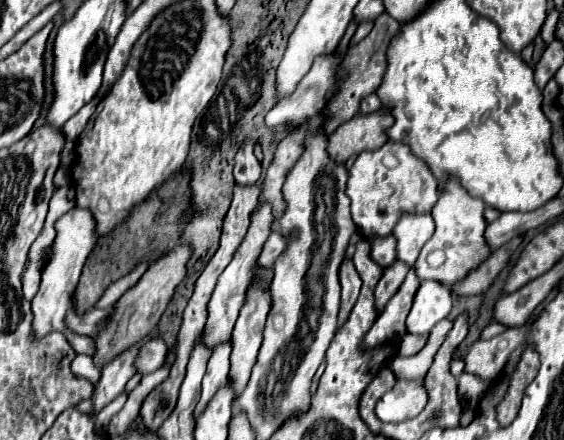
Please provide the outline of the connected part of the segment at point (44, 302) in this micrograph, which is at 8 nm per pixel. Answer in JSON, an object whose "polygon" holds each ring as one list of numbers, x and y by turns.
{"polygon":[[73,208,67,214,63,214,61,218,57,218,55,230,57,230,55,246,53,246,55,254,53,254,51,262,45,264,43,278,41,278,41,288,39,288,37,296,31,302,31,310,33,310,33,324,31,324,33,326,33,336,35,338,45,338,51,332,61,332,61,334,65,334,67,342,73,344,75,352,91,356,95,352,91,338,81,336,81,334,73,334,73,330,69,330,69,326,65,326,65,314,73,308,71,294,73,294,73,290,75,290,75,286,79,282,79,276,81,276,81,270,83,270,83,264,85,264,87,256,91,254,91,250,93,250,93,246,97,242,95,220,93,220,89,210]]}

